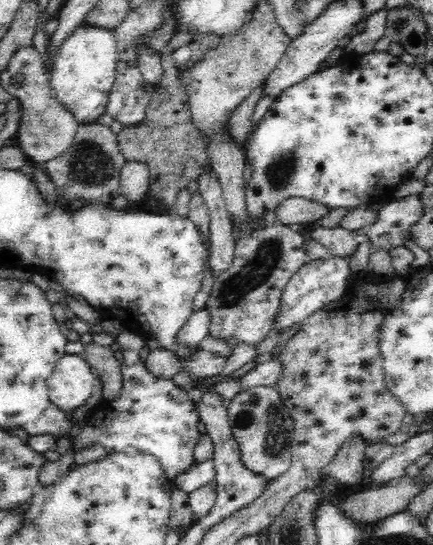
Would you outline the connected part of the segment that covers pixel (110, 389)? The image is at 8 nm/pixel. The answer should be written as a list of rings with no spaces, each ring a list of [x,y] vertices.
[[[92,342],[86,345],[80,357],[90,366],[93,374],[99,375],[103,383],[103,400],[116,403],[116,400],[121,397],[121,388],[125,384],[125,379],[121,374],[121,363],[115,359],[111,348],[101,347]]]

